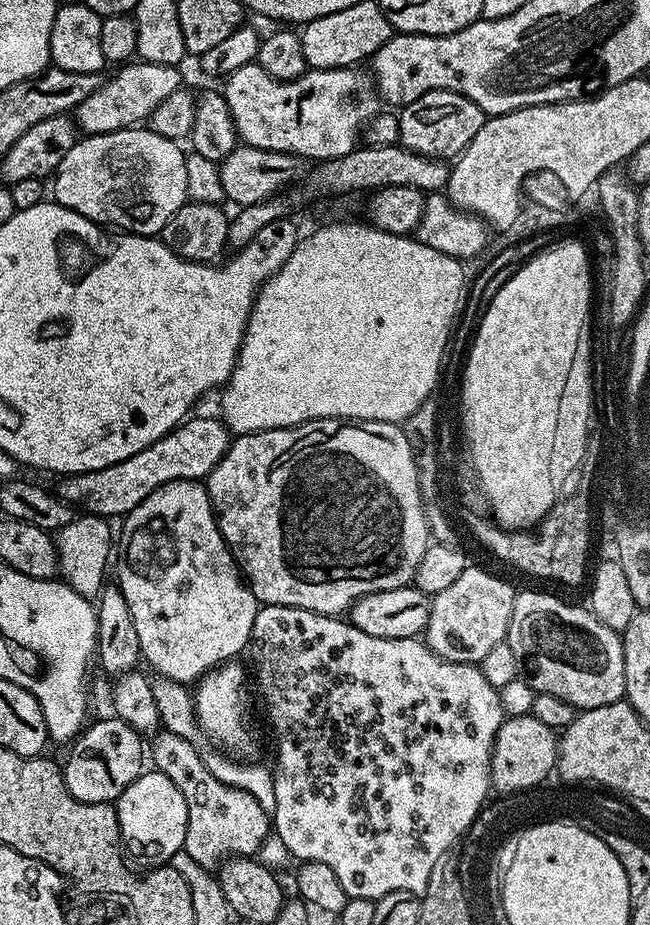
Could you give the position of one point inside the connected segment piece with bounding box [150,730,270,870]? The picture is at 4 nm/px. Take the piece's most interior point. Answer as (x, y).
(223, 822)

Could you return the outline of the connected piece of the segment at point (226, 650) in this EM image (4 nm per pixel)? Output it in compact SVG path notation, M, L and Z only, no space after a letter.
M175 480L150 494L134 510L123 517L124 533L118 536L118 556L120 552L120 580L118 587L126 598L126 606L130 606L130 614L134 614L134 630L138 630L138 642L143 663L153 668L156 676L165 676L174 682L185 686L195 685L207 672L222 664L235 661L240 651L249 647L248 639L254 630L254 618L258 601L249 590L236 560L232 557L232 551L228 549L227 542L222 538L220 527L216 524L216 513L212 510L212 503L208 497L208 489L203 483L195 480Z

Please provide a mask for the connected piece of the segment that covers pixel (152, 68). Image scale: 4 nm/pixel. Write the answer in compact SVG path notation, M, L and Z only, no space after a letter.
M128 62L119 69L117 76L105 79L81 104L74 109L74 120L79 131L84 134L106 134L119 128L134 128L143 125L151 117L152 112L174 90L182 86L181 69L176 66Z

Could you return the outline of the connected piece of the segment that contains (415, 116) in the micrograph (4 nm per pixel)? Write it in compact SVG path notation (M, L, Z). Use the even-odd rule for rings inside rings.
M434 90L430 94L422 94L422 98L403 105L399 109L398 115L400 118L400 144L411 152L433 158L459 157L466 145L474 138L474 134L478 134L478 130L482 130L486 119L481 108L474 106L474 102L470 102L470 98L450 90Z

